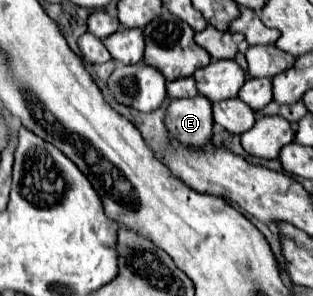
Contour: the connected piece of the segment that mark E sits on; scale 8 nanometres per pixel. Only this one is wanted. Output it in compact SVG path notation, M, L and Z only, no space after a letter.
M204 95L176 99L168 105L164 125L170 139L184 147L206 147L212 139L212 105Z

